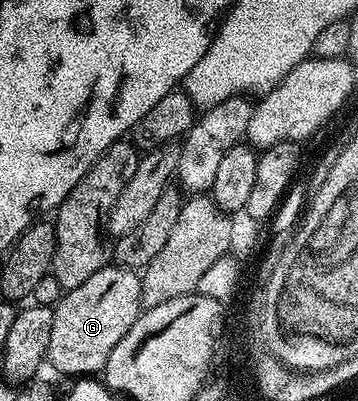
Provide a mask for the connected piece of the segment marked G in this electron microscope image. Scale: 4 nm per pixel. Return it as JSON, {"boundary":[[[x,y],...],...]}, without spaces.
{"boundary":[[[106,266],[95,270],[83,286],[68,289],[53,308],[48,363],[70,378],[100,373],[111,350],[119,346],[119,338],[131,330],[142,311],[141,277],[134,269]]]}

